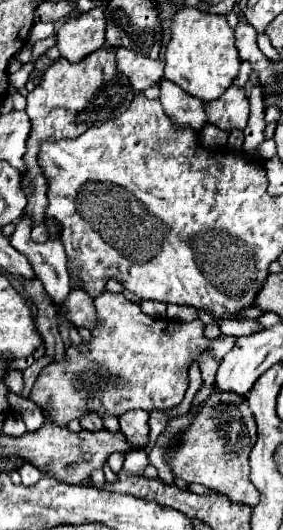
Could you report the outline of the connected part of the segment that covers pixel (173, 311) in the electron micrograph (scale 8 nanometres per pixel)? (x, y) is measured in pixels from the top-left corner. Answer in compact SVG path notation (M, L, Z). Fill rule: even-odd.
M168 305L168 319L176 321L194 321L198 317L198 311L194 307L182 307L182 305Z

